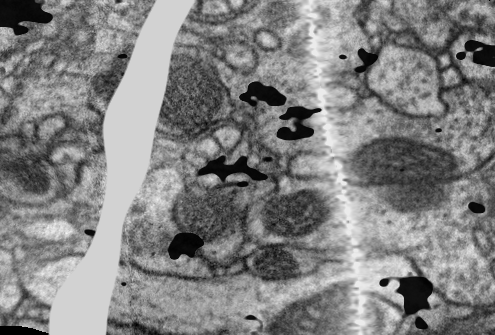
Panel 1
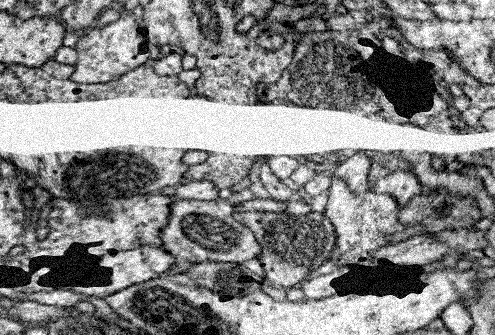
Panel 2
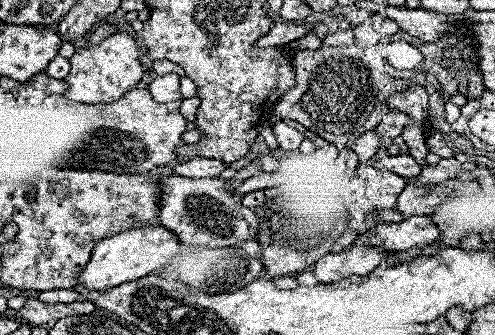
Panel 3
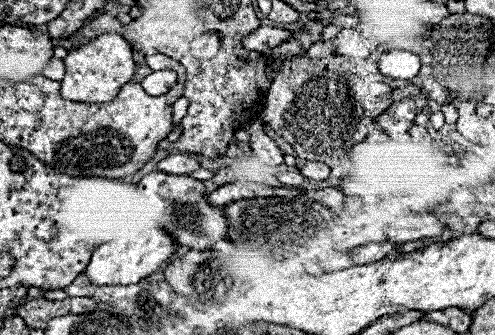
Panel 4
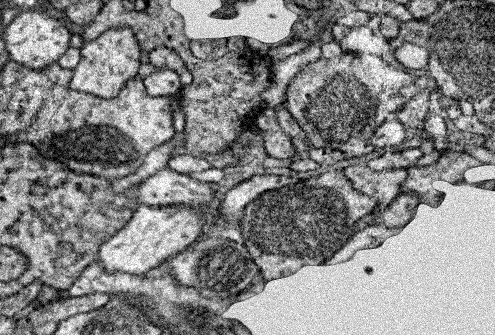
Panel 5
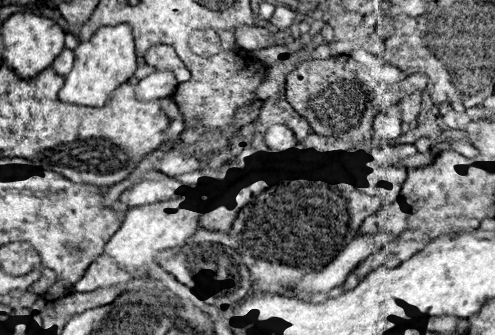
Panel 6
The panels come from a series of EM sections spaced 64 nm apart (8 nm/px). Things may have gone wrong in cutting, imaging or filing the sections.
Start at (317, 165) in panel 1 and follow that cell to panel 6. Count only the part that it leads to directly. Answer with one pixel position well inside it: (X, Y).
(171, 163)

